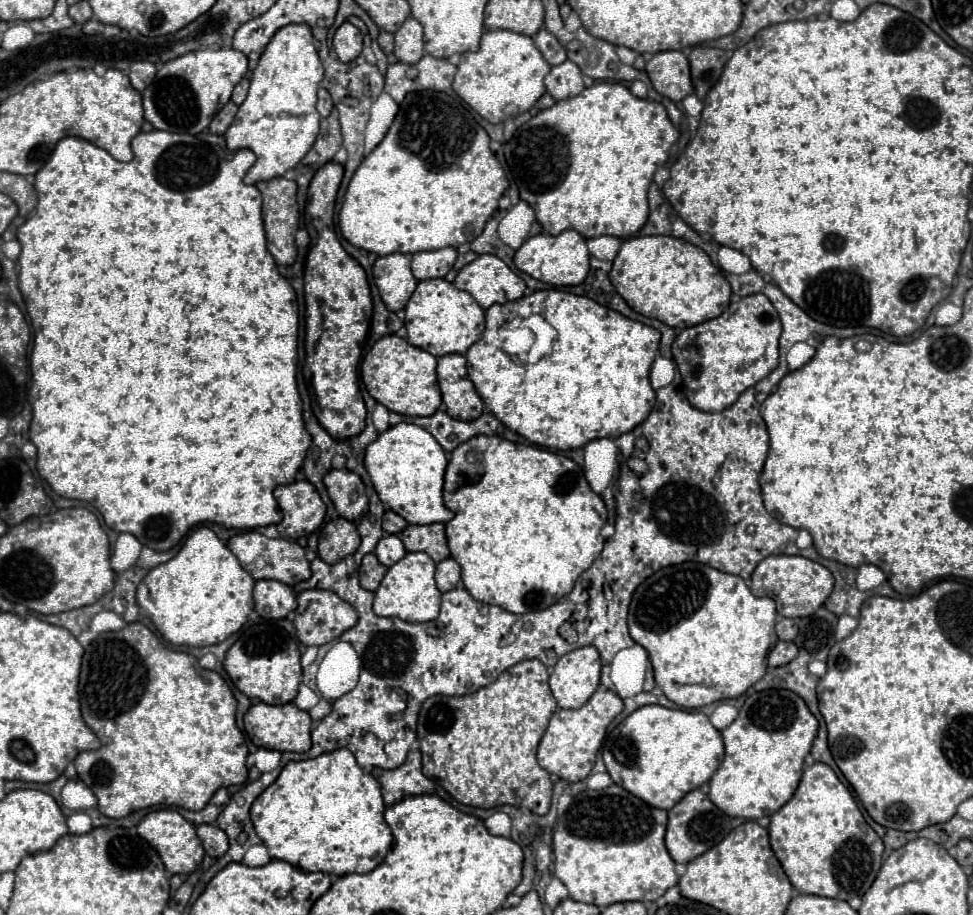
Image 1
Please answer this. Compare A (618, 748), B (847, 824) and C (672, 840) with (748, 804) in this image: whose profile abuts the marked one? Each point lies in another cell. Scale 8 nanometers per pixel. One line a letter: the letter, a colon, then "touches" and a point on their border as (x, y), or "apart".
A: touches (722, 757)
B: touches (792, 793)
C: touches (718, 807)

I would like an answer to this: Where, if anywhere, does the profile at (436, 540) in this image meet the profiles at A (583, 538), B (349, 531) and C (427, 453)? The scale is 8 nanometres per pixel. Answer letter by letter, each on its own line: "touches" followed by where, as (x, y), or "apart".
A: touches (446, 540)
B: apart
C: touches (426, 524)

